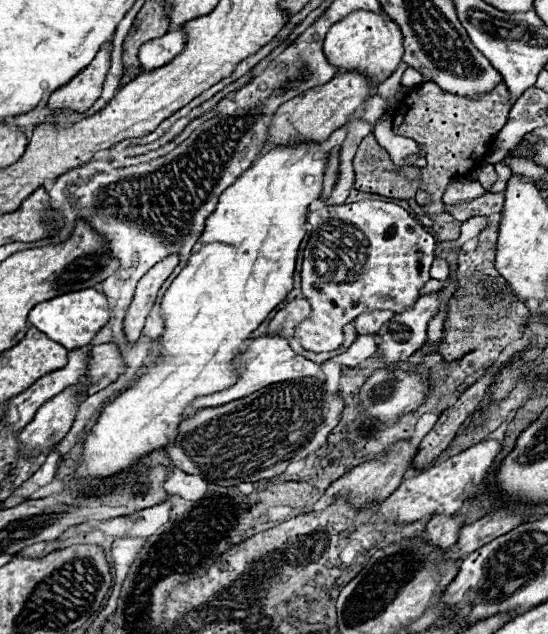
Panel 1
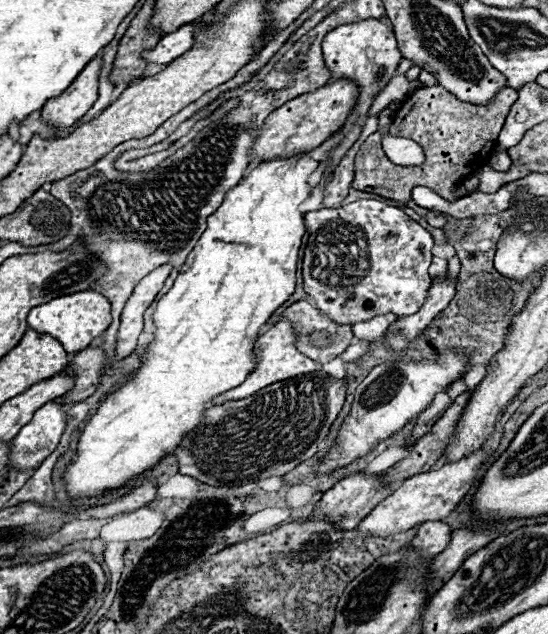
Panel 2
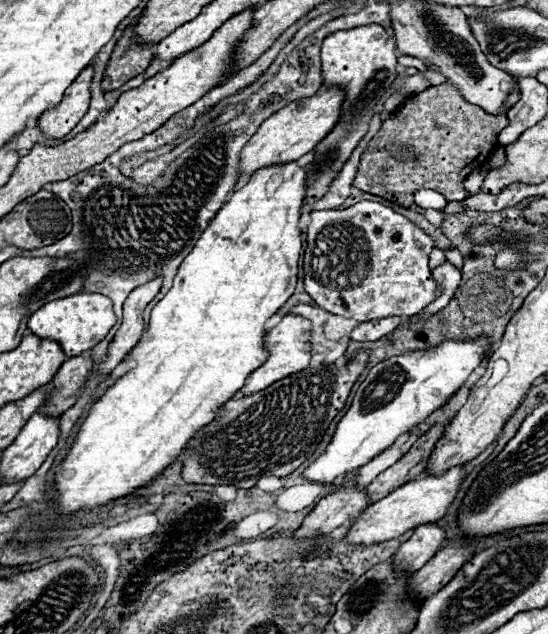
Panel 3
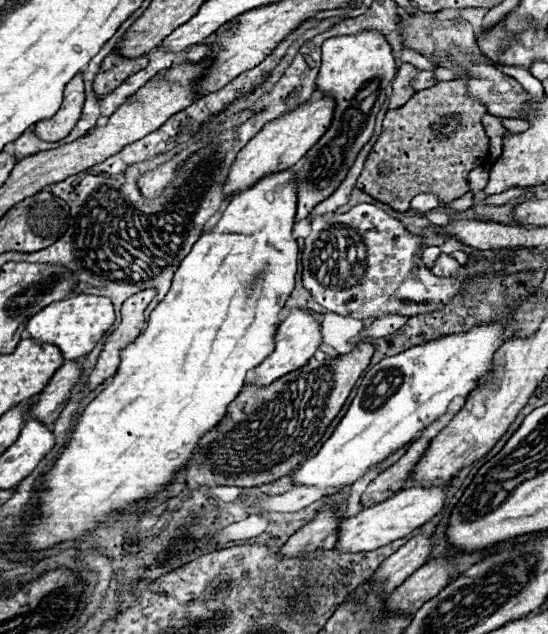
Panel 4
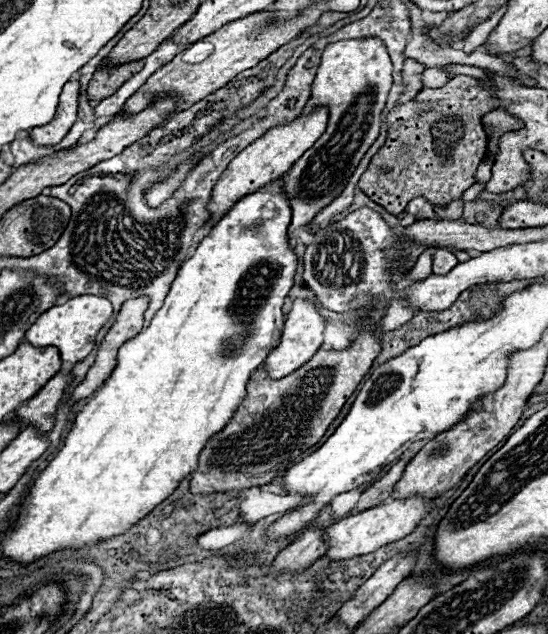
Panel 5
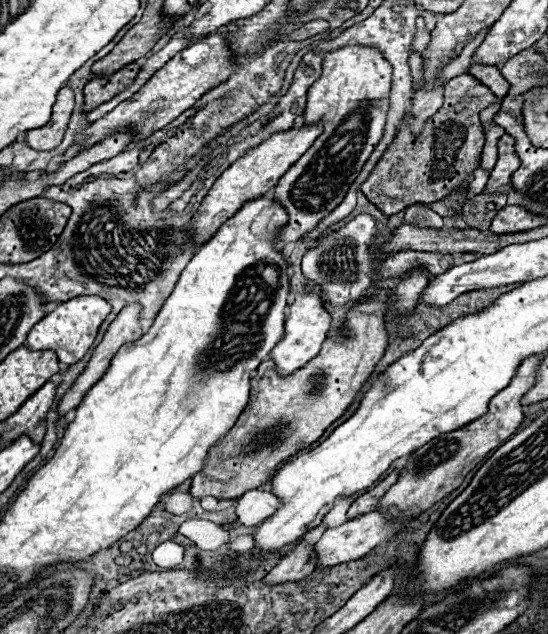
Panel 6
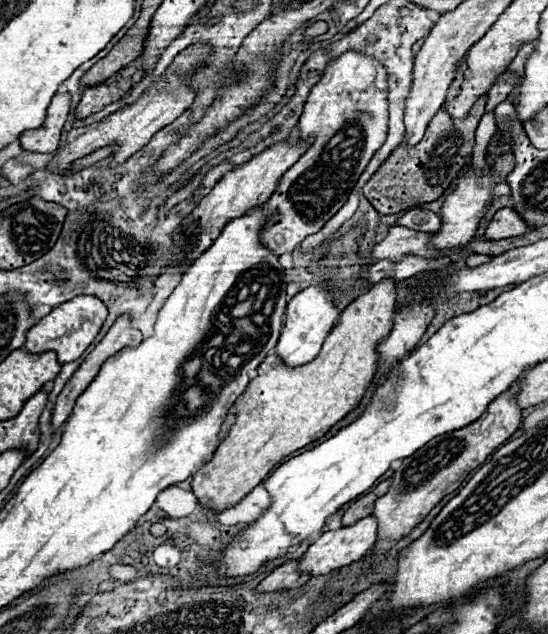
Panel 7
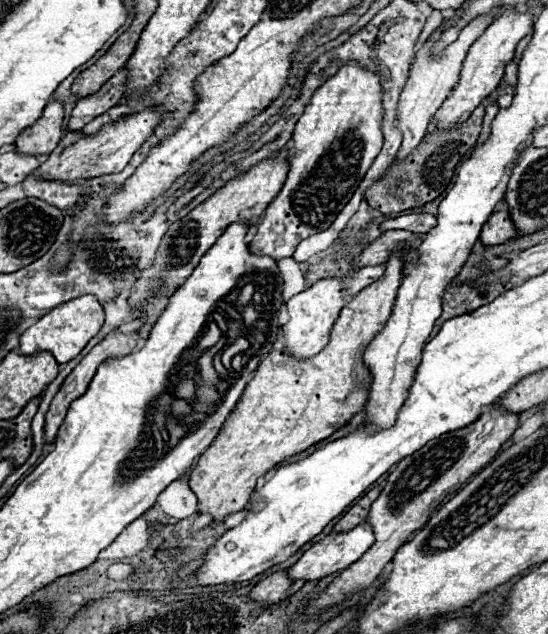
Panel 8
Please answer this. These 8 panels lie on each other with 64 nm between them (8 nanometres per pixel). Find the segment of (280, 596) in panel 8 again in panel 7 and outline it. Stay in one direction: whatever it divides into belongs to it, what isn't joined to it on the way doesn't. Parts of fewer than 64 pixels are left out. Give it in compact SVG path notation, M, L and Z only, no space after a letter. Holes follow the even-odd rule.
M300 558L298 560L288 560L286 564L274 568L256 586L256 592L276 592L276 590L284 590L284 588L300 588L310 578L310 574L298 572L298 566L300 566Z

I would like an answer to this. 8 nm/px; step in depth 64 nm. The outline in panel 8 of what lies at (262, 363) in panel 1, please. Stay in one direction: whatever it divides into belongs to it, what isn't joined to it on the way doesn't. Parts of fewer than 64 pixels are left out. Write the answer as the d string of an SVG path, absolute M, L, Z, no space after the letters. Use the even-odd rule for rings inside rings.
M378 264L378 266L360 268L360 270L352 272L350 276L344 276L344 278L324 278L324 280L316 282L314 286L310 286L308 290L292 296L286 302L290 320L286 322L286 326L282 326L282 330L284 330L284 350L292 358L296 358L296 360L306 360L306 358L316 356L328 344L330 330L332 330L332 326L334 326L340 310L362 288L366 288L372 282L376 282L384 274L384 268L386 268L386 264Z

